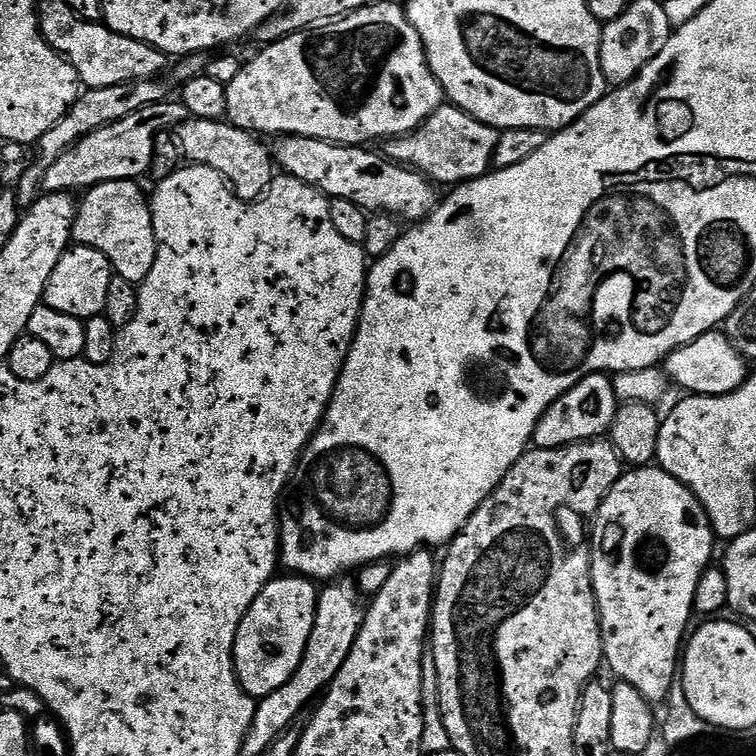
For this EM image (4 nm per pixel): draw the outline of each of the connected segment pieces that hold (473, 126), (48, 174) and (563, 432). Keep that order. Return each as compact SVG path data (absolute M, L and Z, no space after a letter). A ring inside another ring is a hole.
M451 102L441 104L434 114L426 120L421 128L415 128L413 132L407 132L405 136L394 136L391 140L385 140L382 144L383 155L387 156L396 164L404 168L410 168L414 172L421 172L429 180L437 185L459 186L468 184L471 180L477 180L479 176L487 176L492 168L494 150L498 146L500 132L491 128L490 125L482 123L478 118L466 114L461 108L457 108Z
M165 102L134 110L130 118L122 118L122 122L114 122L110 126L102 126L86 134L86 138L82 138L73 148L66 150L66 154L62 154L44 171L43 191L76 194L102 182L140 178L152 164L152 155L156 152L156 135L159 132L171 133L188 118L188 111L183 104Z
M608 374L588 376L574 386L540 419L534 444L537 448L564 448L567 444L580 444L583 440L603 437L616 421L618 397L613 377Z

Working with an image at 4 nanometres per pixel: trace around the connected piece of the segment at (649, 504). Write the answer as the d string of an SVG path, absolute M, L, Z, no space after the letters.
M636 466L625 471L623 476L614 482L614 486L606 494L606 498L598 513L598 520L608 524L604 528L604 541L598 544L598 557L592 566L592 585L596 591L596 602L600 605L600 629L602 630L602 646L604 647L604 664L606 668L616 675L617 681L634 686L642 698L649 702L667 701L673 684L678 680L678 665L682 660L682 645L686 640L688 623L694 617L695 595L698 593L699 580L713 563L712 555L716 552L718 537L712 528L712 519L708 511L702 506L702 502L689 490L678 478L666 474L666 470L659 466Z

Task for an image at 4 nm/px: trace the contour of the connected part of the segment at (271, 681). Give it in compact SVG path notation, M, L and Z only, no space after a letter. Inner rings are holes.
M299 574L282 576L272 579L250 610L246 610L234 642L232 659L236 661L236 677L253 698L269 696L286 686L302 662L306 642L310 642L310 630L314 630L317 585Z

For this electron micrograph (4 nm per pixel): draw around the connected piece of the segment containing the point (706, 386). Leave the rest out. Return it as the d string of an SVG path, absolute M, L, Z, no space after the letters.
M723 331L702 334L685 348L675 348L663 361L662 371L669 381L674 380L685 393L694 396L725 396L738 390L750 375L749 361L728 340Z

